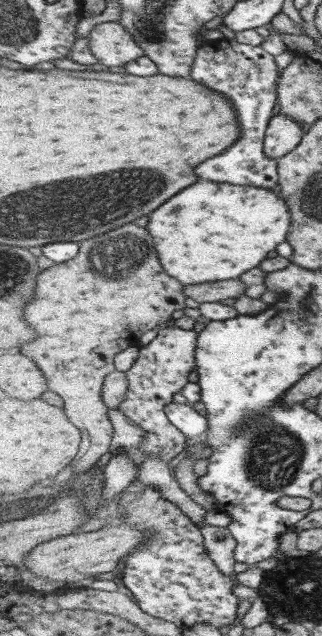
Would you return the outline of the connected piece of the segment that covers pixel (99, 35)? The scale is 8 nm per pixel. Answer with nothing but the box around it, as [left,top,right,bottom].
[86,20,146,67]

